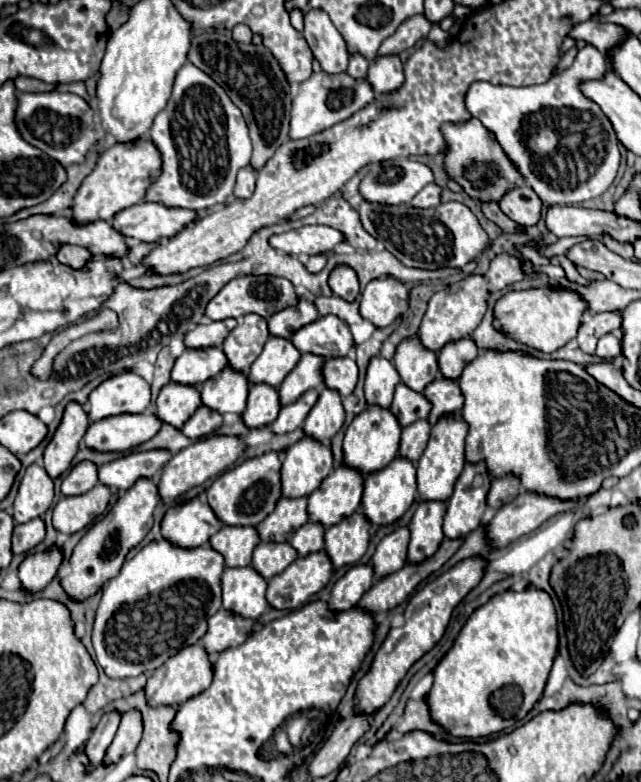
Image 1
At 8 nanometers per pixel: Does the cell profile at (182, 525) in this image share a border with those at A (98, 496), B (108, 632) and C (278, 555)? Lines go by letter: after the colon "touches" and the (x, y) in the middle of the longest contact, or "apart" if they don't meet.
A: apart
B: touches (183, 547)
C: apart

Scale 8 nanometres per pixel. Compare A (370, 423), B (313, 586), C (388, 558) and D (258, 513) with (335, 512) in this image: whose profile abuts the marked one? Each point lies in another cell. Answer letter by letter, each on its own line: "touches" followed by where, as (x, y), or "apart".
A: touches (354, 469)
B: apart
C: apart
D: apart

